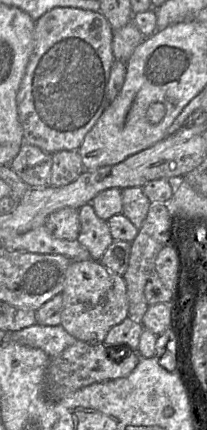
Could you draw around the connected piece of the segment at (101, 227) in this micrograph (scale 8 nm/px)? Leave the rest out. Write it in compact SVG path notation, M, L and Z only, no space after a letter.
M92 203L83 205L78 211L81 228L77 240L89 251L92 260L101 261L114 241L108 222L96 214Z

